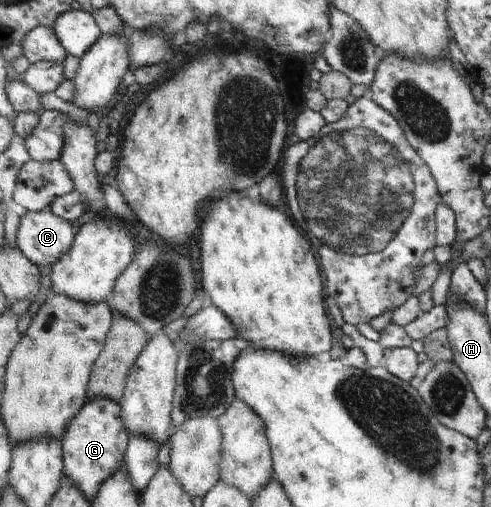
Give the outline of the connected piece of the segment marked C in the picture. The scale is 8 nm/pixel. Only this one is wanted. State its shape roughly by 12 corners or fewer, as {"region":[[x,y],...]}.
{"region":[[51,211],[27,212],[17,247],[53,266],[73,249],[77,229]]}

